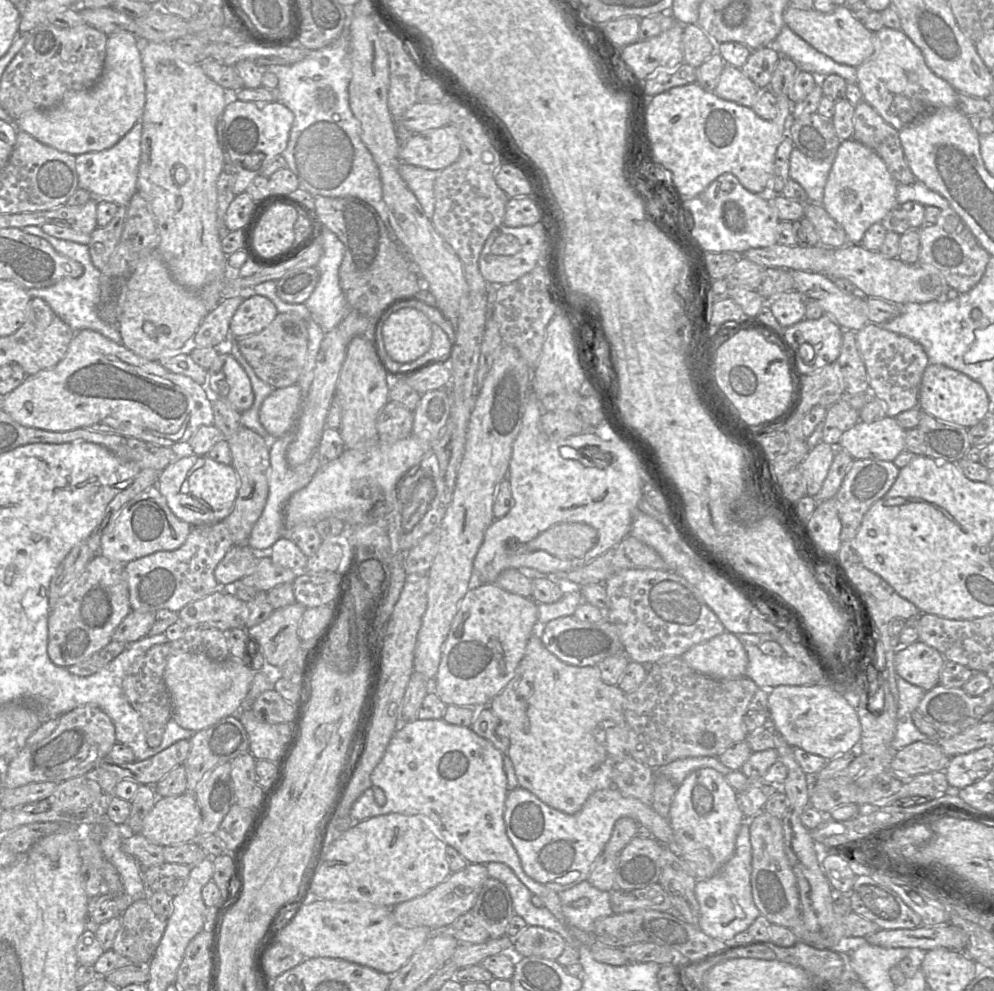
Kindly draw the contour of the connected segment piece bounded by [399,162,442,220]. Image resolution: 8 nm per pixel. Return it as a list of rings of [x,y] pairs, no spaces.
[[[403,162],[399,166],[400,176],[408,188],[414,193],[426,217],[430,220],[435,209],[434,184],[441,171]]]

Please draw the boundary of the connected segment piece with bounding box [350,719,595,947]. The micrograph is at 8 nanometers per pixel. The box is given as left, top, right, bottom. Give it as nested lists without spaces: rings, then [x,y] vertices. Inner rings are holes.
[[[416,719],[409,723],[402,723],[394,733],[391,738],[388,747],[385,751],[383,758],[380,763],[376,766],[376,768],[371,773],[371,787],[368,788],[353,804],[350,816],[353,821],[363,821],[368,820],[373,817],[386,815],[390,813],[397,813],[406,816],[413,815],[424,815],[430,818],[440,833],[444,838],[444,842],[447,846],[453,847],[468,863],[470,864],[487,864],[490,862],[501,862],[506,864],[508,867],[512,869],[515,875],[519,878],[519,880],[532,892],[532,894],[536,894],[543,902],[545,907],[561,922],[565,923],[568,927],[571,934],[583,945],[591,947],[595,942],[595,937],[592,932],[586,932],[579,928],[568,925],[566,922],[563,912],[562,905],[558,893],[546,887],[545,885],[533,880],[530,878],[523,870],[520,858],[514,849],[511,841],[509,840],[506,834],[506,828],[504,823],[504,811],[505,811],[505,800],[508,794],[508,786],[507,786],[507,777],[503,767],[503,754],[499,752],[491,742],[488,740],[478,736],[471,728],[466,728],[462,726],[456,726],[446,723],[443,719],[440,720],[419,720]],[[375,788],[381,788],[384,790],[387,801],[384,806],[379,806],[374,798],[374,790]]]

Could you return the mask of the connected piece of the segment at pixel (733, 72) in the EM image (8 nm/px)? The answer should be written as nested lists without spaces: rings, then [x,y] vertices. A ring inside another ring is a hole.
[[[725,65],[717,86],[714,90],[714,93],[728,101],[735,102],[737,104],[750,107],[752,108],[755,100],[757,99],[758,95],[765,89],[760,89],[750,78],[748,78],[741,69],[736,68],[731,65]]]

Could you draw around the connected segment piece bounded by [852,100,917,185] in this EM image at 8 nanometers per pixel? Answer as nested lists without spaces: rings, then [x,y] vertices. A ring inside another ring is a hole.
[[[864,100],[857,104],[854,113],[853,139],[872,149],[885,163],[888,171],[899,185],[910,185],[917,181],[909,168],[899,138],[899,131],[887,123],[880,114]]]

